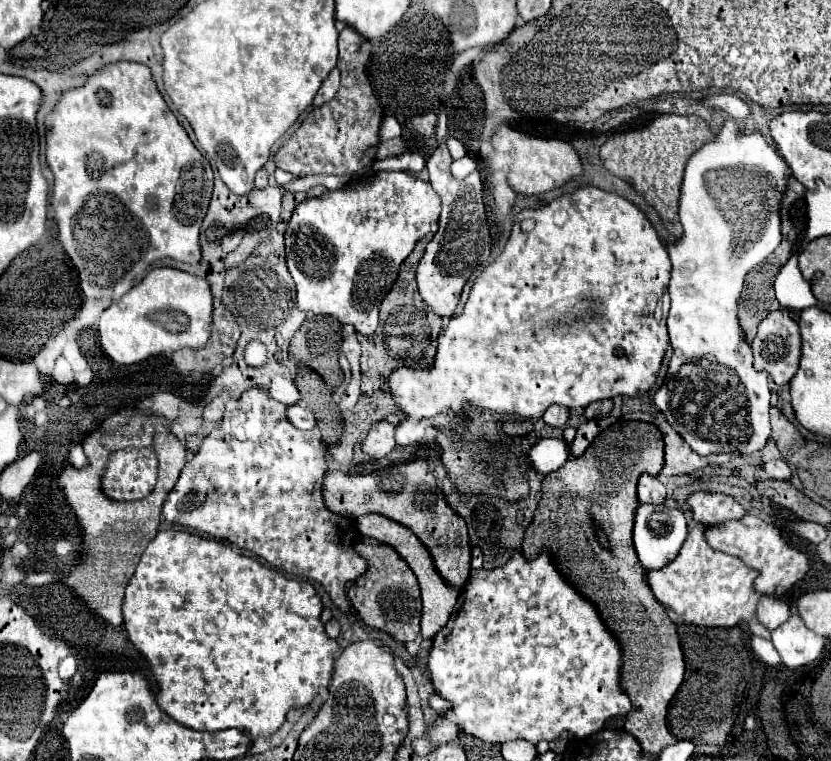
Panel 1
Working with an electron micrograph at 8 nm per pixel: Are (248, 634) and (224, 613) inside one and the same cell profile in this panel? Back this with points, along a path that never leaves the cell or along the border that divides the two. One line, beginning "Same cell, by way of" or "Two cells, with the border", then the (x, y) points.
Same cell, by way of (252, 631), (238, 628), (231, 617)

